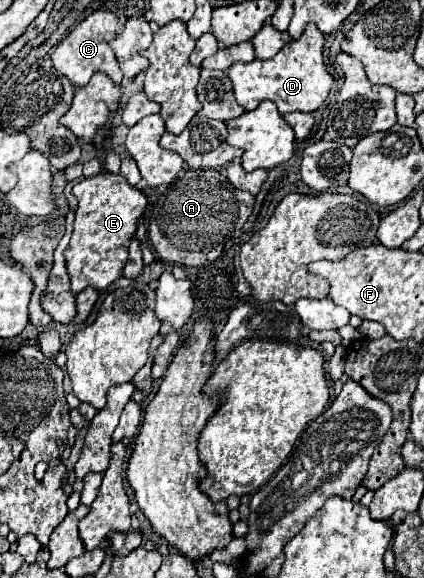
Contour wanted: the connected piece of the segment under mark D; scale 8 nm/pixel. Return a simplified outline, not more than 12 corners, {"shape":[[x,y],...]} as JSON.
{"shape":[[311,22],[271,60],[235,62],[237,102],[317,110],[333,84]]}

